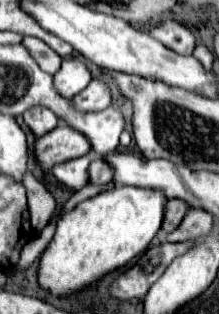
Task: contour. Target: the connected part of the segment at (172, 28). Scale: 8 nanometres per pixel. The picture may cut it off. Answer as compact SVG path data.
M165 20L165 24L151 28L149 34L177 54L191 54L195 48L193 32L185 24L175 22L175 20Z

